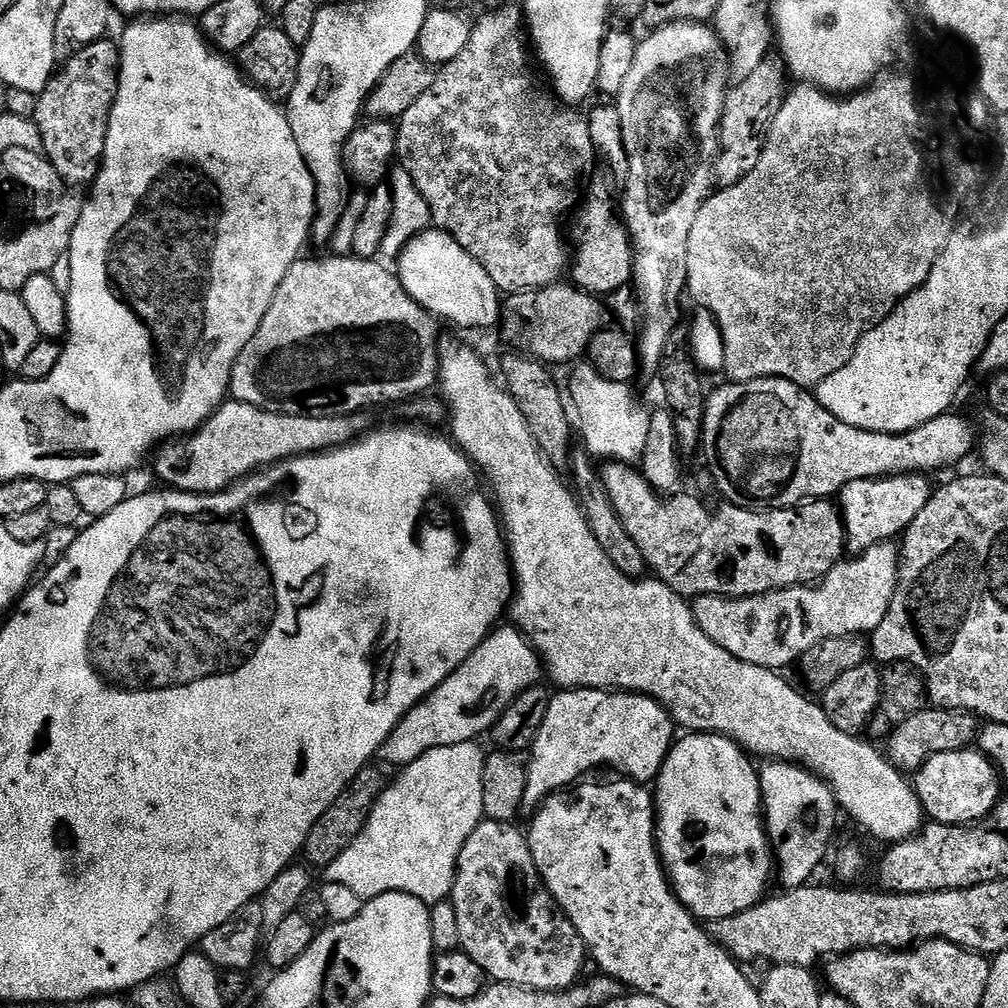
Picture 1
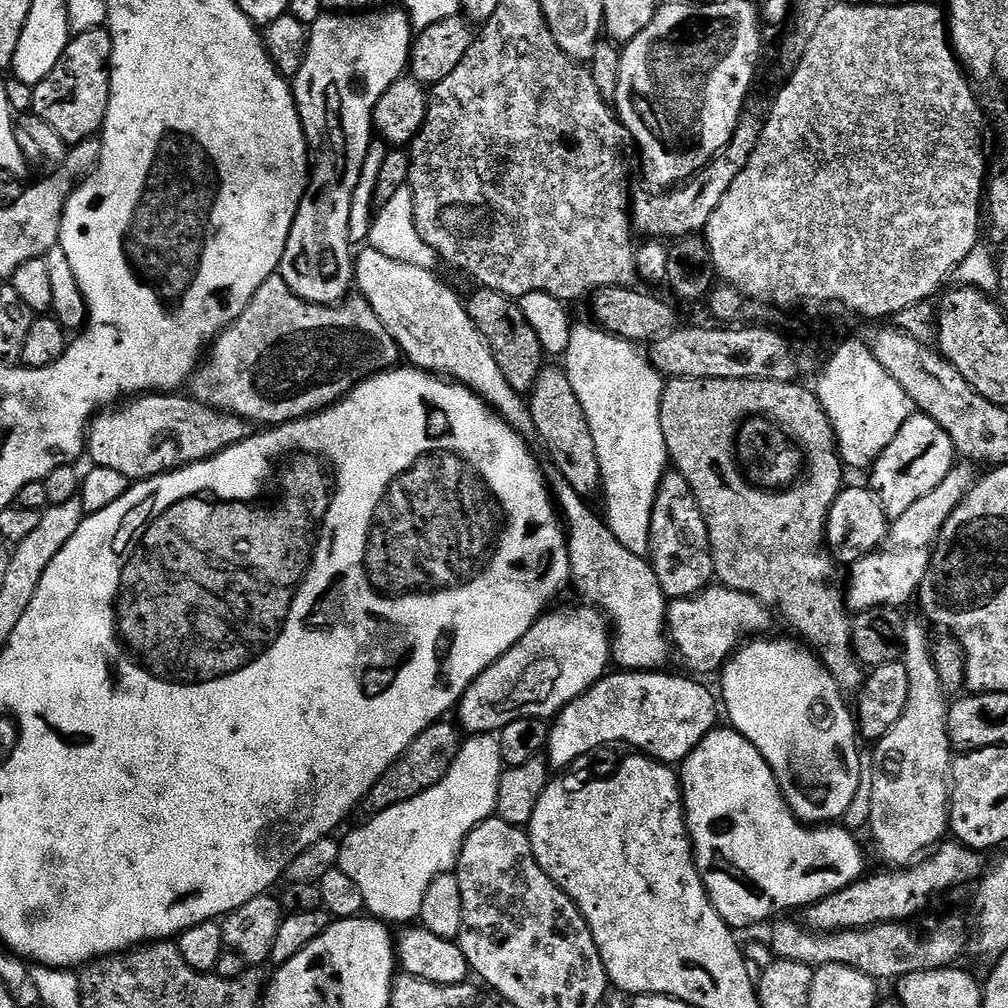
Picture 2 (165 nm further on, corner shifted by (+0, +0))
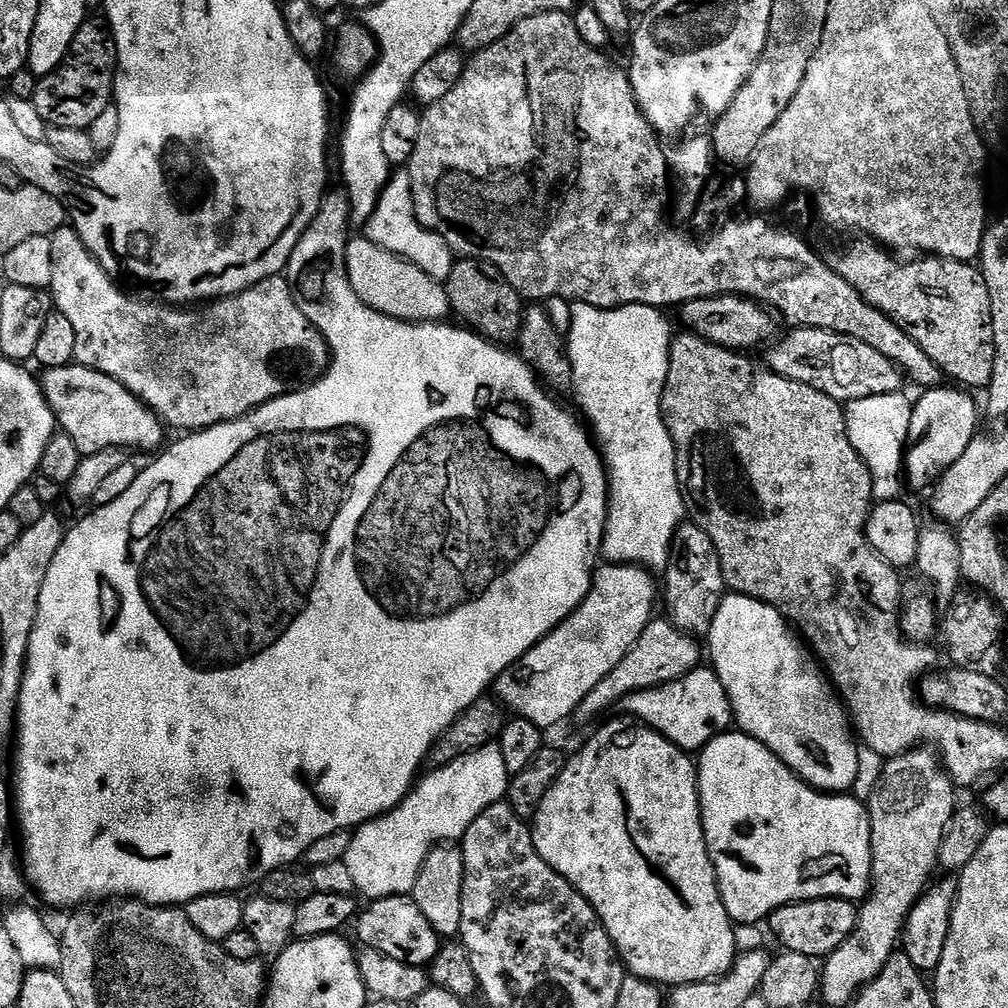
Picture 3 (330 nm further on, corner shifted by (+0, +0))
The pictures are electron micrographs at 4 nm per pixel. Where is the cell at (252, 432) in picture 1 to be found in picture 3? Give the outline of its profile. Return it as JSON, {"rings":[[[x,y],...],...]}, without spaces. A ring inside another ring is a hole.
{"rings":[[[75,362],[57,368],[45,368],[42,375],[38,380],[40,388],[56,416],[59,431],[74,438],[74,446],[78,446],[81,456],[98,454],[98,450],[107,448],[156,454],[165,447],[164,421],[137,396],[130,394],[120,382],[114,382],[114,378]]]}

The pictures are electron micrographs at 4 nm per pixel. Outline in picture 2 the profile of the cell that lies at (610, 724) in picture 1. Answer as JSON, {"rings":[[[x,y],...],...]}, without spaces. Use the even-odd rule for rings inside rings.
{"rings":[[[616,670],[611,674],[605,675],[604,679],[596,683],[595,686],[589,688],[584,695],[579,696],[574,702],[570,702],[560,712],[559,716],[555,717],[551,721],[550,731],[548,733],[548,747],[546,749],[546,759],[553,769],[556,768],[568,768],[572,763],[575,762],[579,756],[584,756],[587,752],[592,752],[595,748],[600,748],[603,744],[629,744],[629,749],[635,750],[637,753],[650,756],[654,760],[659,760],[661,764],[669,766],[676,766],[683,762],[689,754],[702,742],[702,738],[706,738],[709,732],[713,731],[717,727],[718,721],[716,721],[716,708],[718,712],[718,700],[708,688],[703,688],[699,684],[699,679],[689,678],[687,675],[684,676],[667,676],[667,671],[664,670],[653,670],[650,672],[634,672],[631,670]]]}

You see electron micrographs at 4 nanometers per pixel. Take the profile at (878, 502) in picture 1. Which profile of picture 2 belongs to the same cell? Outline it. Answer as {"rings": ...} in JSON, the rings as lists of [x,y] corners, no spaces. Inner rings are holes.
{"rings":[[[914,414],[898,430],[894,442],[886,446],[878,459],[871,465],[872,481],[870,487],[876,497],[882,502],[884,513],[889,518],[906,514],[918,498],[930,494],[946,474],[957,463],[958,453],[951,442],[950,434],[934,420],[925,414]]]}

